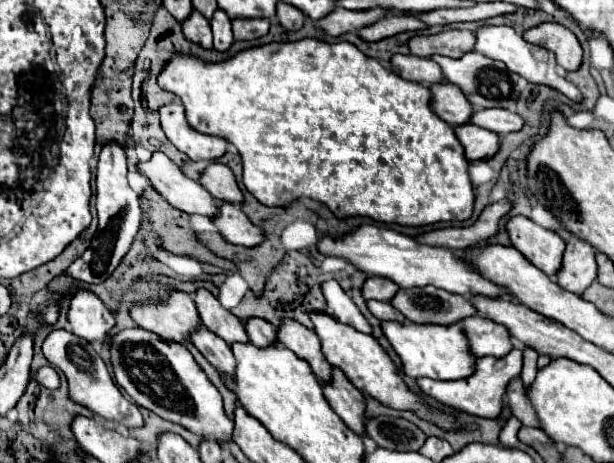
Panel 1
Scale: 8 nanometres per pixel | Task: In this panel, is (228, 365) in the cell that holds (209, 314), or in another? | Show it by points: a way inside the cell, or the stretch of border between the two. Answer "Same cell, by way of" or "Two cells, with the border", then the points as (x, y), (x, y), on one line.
Two cells, with the border (201, 323), (205, 324), (207, 329), (211, 330), (211, 333), (217, 334), (221, 339), (225, 340), (227, 345), (230, 345)

